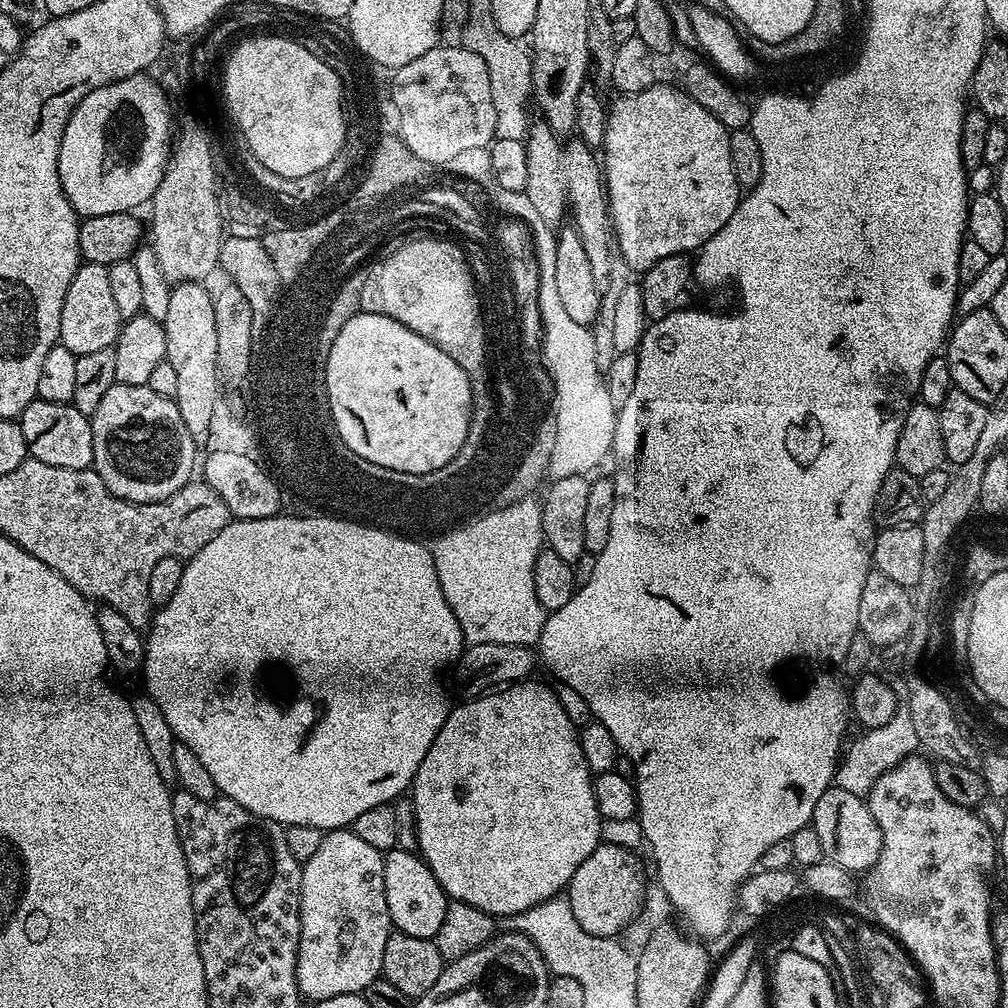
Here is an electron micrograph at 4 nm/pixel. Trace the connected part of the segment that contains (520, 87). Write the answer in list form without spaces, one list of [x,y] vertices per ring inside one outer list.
[[[491,19],[472,20],[468,24],[468,29],[464,32],[463,47],[474,50],[486,62],[486,70],[490,74],[490,98],[494,98],[494,114],[496,115],[496,136],[499,138],[514,138],[523,141],[527,137],[530,127],[530,119],[524,110],[524,99],[529,99],[532,91],[532,57],[529,49],[522,46],[523,43],[517,42],[508,36],[504,36],[495,27]]]

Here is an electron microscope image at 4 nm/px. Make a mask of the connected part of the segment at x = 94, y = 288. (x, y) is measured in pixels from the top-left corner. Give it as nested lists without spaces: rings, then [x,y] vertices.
[[[81,263],[76,269],[74,278],[66,290],[66,302],[62,302],[62,322],[60,323],[59,343],[66,346],[77,357],[82,354],[90,354],[93,350],[106,350],[113,347],[120,336],[122,319],[118,312],[117,303],[113,299],[113,291],[110,290],[110,274],[107,264]]]

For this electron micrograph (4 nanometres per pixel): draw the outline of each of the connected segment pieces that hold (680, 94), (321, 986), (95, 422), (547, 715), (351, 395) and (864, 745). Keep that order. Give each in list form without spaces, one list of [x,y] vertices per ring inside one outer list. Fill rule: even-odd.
[[[657,82],[652,84],[646,90],[641,92],[629,92],[627,94],[617,95],[616,101],[613,102],[612,106],[607,109],[607,122],[604,130],[604,140],[602,143],[602,175],[604,177],[604,186],[606,189],[606,195],[608,197],[608,214],[610,217],[610,228],[614,233],[614,244],[618,249],[618,256],[625,260],[632,268],[637,268],[637,273],[643,274],[646,269],[650,266],[654,266],[654,262],[658,262],[662,258],[667,256],[678,256],[681,254],[692,254],[697,250],[704,247],[705,242],[715,234],[718,230],[722,230],[722,226],[726,226],[726,222],[730,220],[730,214],[734,214],[734,210],[740,205],[742,199],[742,189],[739,182],[734,178],[734,166],[730,166],[730,138],[728,137],[729,129],[722,126],[722,122],[718,122],[718,118],[714,118],[714,114],[710,114],[710,110],[706,110],[706,106],[698,106],[698,102],[694,102],[694,98],[690,98],[688,93],[681,90],[679,87],[671,88],[668,84],[663,82]]]
[[[348,828],[329,831],[314,856],[303,861],[300,870],[300,945],[296,981],[305,1001],[362,994],[375,980],[381,979],[384,971],[382,954],[386,954],[386,942],[394,931],[390,910],[386,906],[386,882],[382,882],[383,865],[382,853],[362,842],[362,838]]]
[[[117,382],[114,386],[110,386],[110,390],[106,390],[105,396],[102,397],[102,403],[99,404],[98,410],[94,410],[90,419],[92,422],[92,437],[94,438],[92,468],[102,478],[102,482],[111,496],[117,496],[135,504],[153,504],[159,500],[170,498],[170,494],[178,494],[178,490],[182,490],[182,486],[186,486],[193,479],[194,473],[192,471],[195,468],[197,471],[198,468],[198,456],[196,460],[198,442],[193,439],[190,430],[186,430],[186,422],[182,422],[182,414],[178,414],[178,406],[173,397],[154,394],[154,390],[150,390],[147,384],[122,384]]]
[[[536,678],[509,684],[460,703],[464,704],[457,708],[455,705],[449,711],[442,730],[438,730],[438,738],[430,742],[430,750],[426,750],[426,758],[422,758],[422,766],[418,766],[416,779],[410,789],[412,816],[416,819],[416,840],[420,843],[418,852],[430,866],[434,878],[438,878],[438,882],[444,887],[444,893],[453,901],[474,906],[493,918],[517,916],[519,912],[530,910],[535,904],[549,900],[551,896],[561,895],[572,881],[574,870],[578,870],[578,866],[582,866],[582,862],[586,862],[586,858],[590,858],[590,854],[601,844],[602,817],[592,789],[594,773],[588,769],[588,763],[582,754],[577,725],[566,718],[566,710],[562,710],[562,702],[558,702],[555,691],[539,684]]]
[[[357,311],[342,326],[338,338],[334,338],[322,384],[331,414],[348,444],[380,464],[391,465],[392,470],[412,475],[437,472],[466,442],[472,412],[426,412],[428,398],[436,398],[436,388],[440,388],[440,366],[434,366],[434,343],[394,318]]]
[[[906,702],[897,703],[895,714],[886,724],[865,729],[850,746],[845,749],[840,763],[837,765],[834,782],[837,787],[847,790],[855,796],[865,797],[872,788],[874,781],[894,765],[913,755],[920,743],[914,731],[910,717],[910,708]]]

